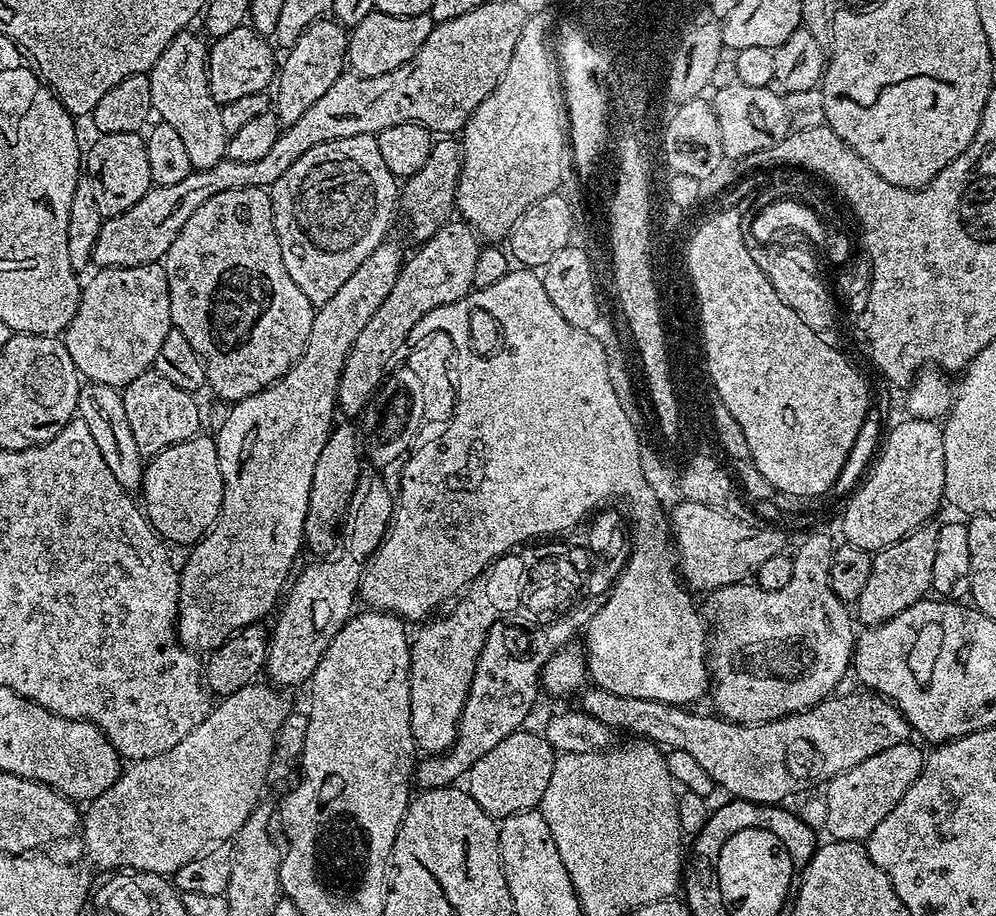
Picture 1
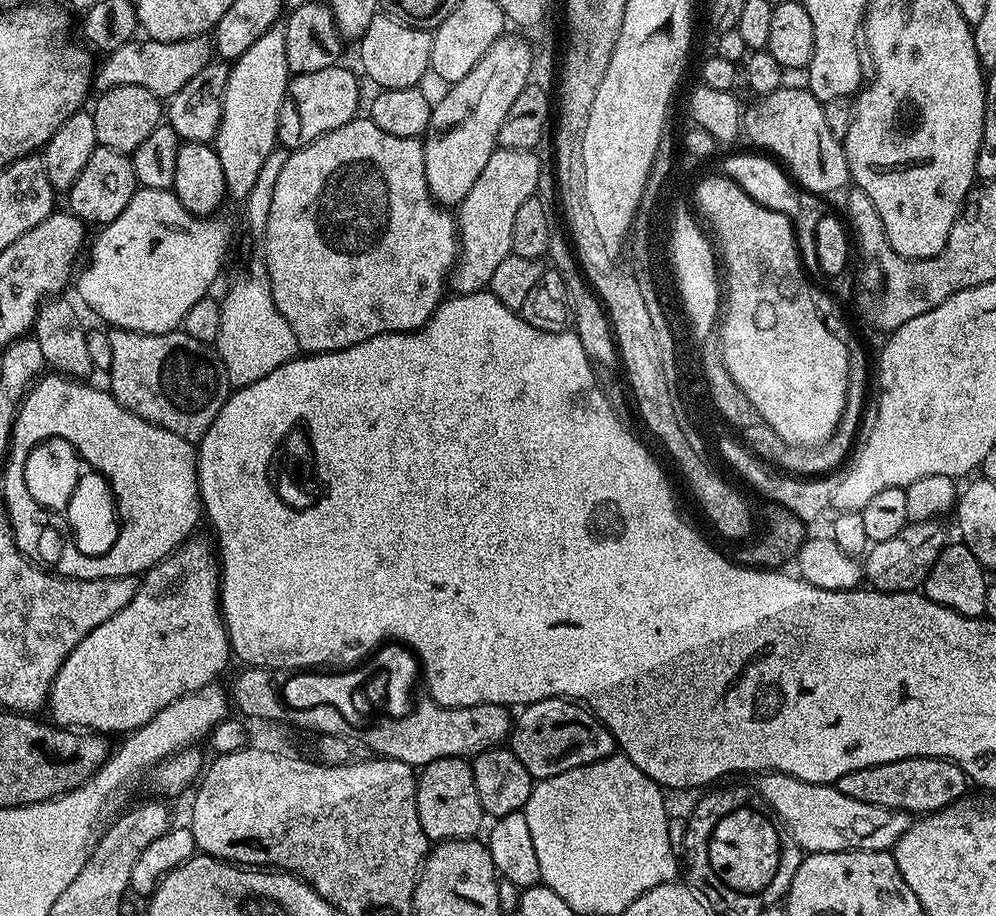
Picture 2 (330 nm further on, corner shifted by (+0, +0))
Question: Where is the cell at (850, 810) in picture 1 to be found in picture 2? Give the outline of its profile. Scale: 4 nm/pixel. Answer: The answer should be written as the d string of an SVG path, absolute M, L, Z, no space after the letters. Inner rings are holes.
M919 756L917 760L899 760L842 774L834 786L842 790L846 798L858 798L858 802L870 802L874 806L897 808L913 814L935 814L960 802L955 800L963 798L964 791L970 788L970 781L952 760Z

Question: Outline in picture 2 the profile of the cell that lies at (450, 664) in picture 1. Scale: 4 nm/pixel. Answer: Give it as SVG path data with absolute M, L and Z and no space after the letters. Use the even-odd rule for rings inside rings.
M465 757L438 758L424 768L419 769L416 781L416 805L418 806L418 822L422 822L422 830L427 834L429 841L443 842L446 840L466 840L477 835L480 827L485 827L486 813L474 782L471 763Z

